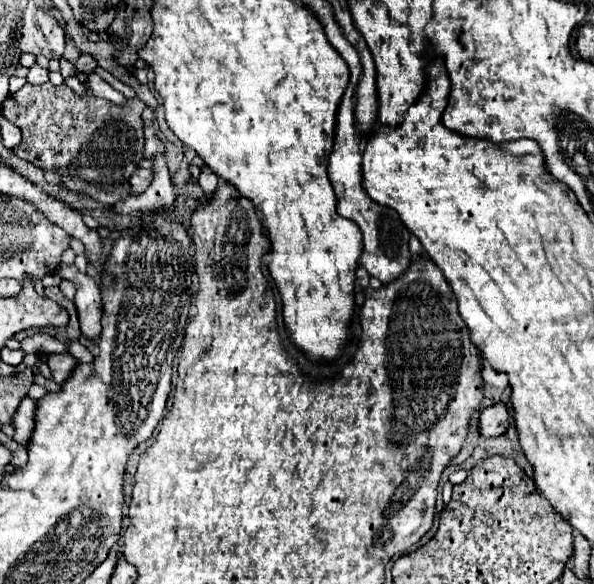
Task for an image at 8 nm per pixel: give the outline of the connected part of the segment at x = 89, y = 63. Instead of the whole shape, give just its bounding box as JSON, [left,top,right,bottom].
[74,53,98,73]

